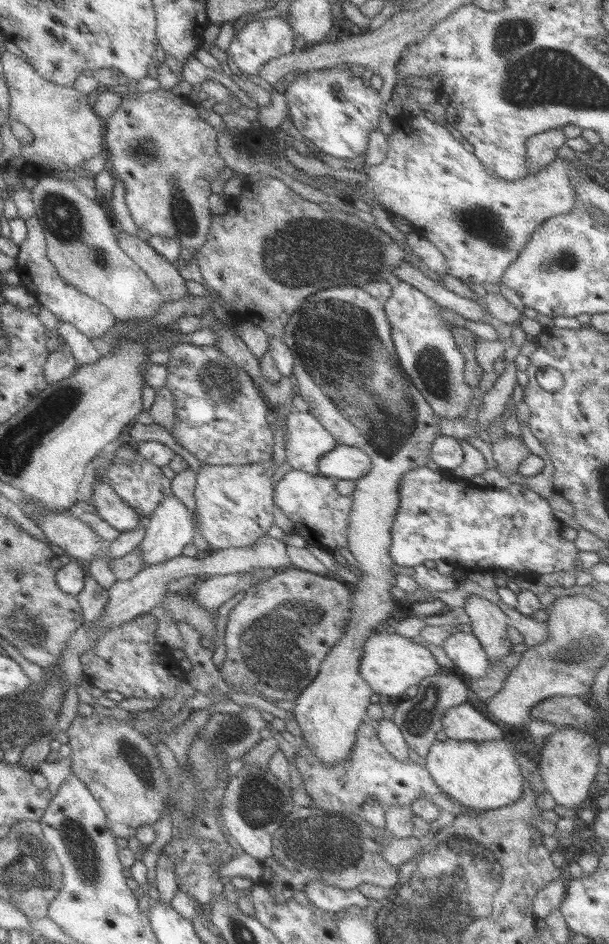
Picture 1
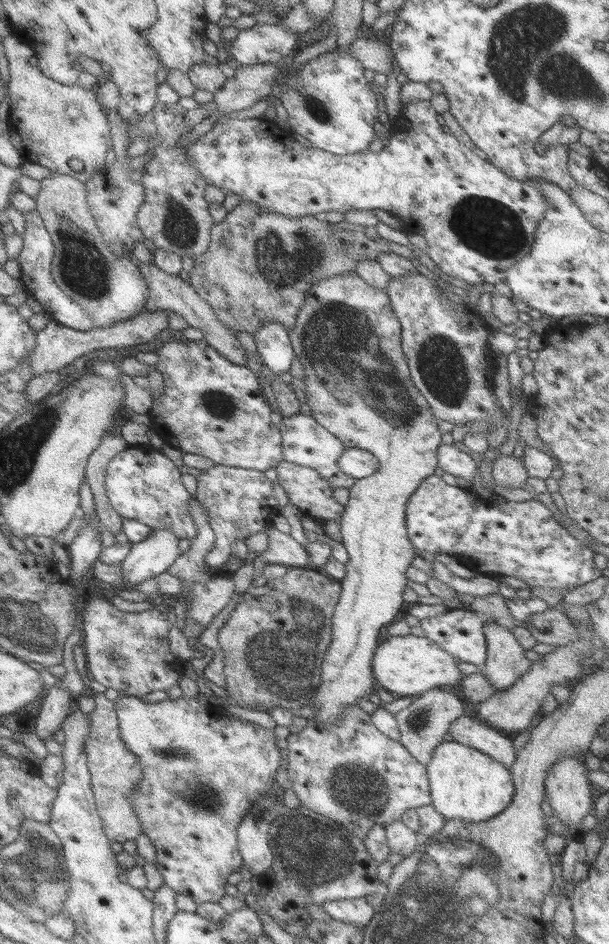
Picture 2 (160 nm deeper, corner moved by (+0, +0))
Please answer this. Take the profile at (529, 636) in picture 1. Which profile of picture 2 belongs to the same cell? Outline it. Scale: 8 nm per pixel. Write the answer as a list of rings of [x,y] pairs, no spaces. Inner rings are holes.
[[[548,608],[529,615],[520,626],[525,627],[536,638],[536,642],[541,644],[559,647],[578,639],[572,620],[559,608]]]

